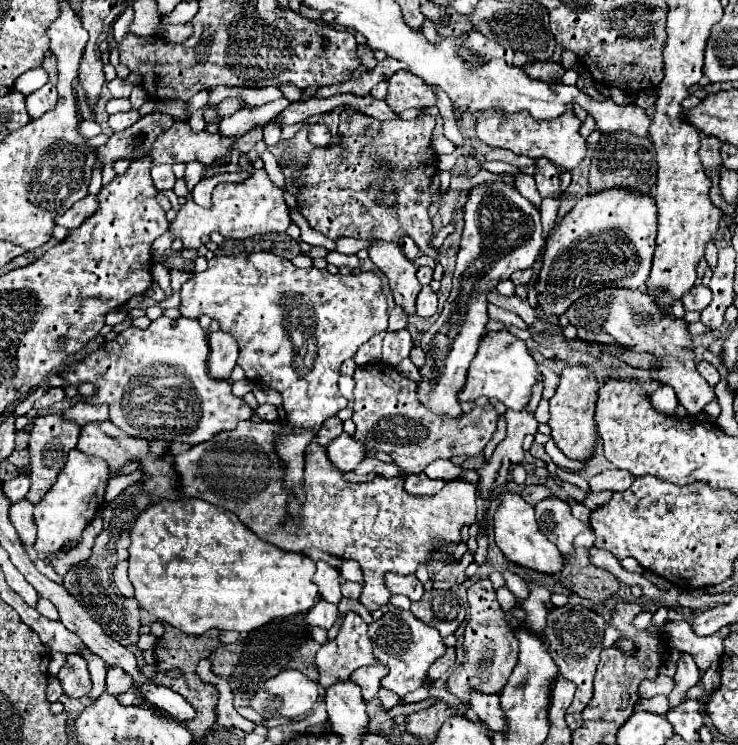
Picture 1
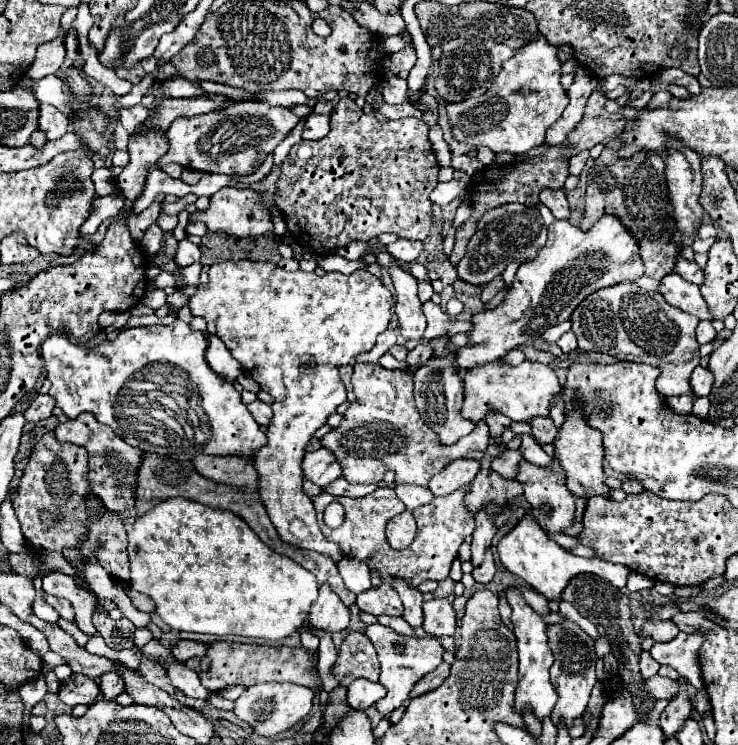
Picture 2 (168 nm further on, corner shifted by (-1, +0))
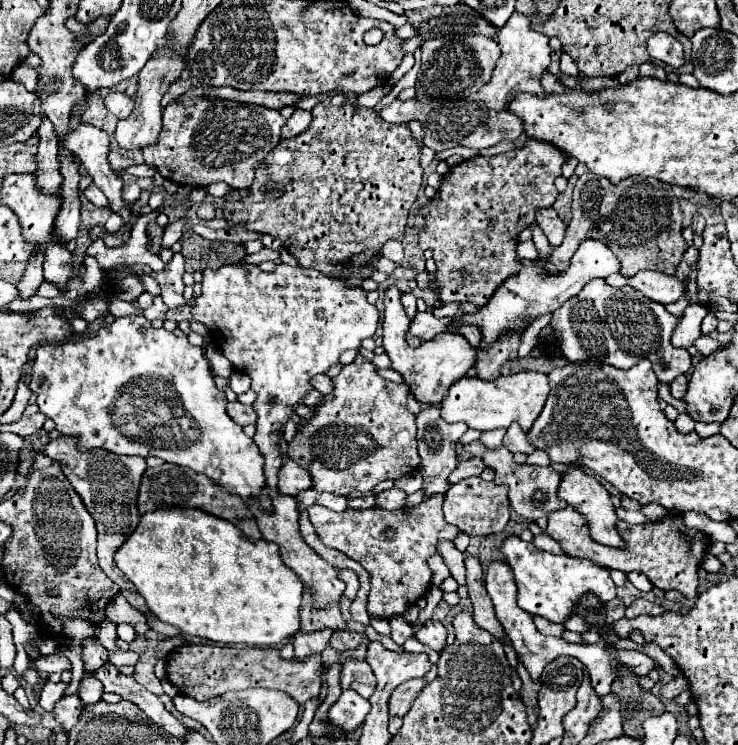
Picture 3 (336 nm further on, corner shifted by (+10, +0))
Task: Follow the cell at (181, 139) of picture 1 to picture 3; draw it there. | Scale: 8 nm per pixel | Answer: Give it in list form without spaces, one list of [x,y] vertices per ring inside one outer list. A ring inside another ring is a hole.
[[[188,96],[180,104],[170,102],[164,108],[160,138],[154,146],[142,150],[144,162],[176,184],[208,186],[226,182],[232,188],[248,188],[252,186],[254,170],[280,142],[284,122],[286,118],[278,110],[264,106]]]

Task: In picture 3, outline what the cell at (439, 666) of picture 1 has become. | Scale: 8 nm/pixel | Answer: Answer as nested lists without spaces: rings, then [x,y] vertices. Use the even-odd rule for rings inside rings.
[[[414,678],[414,680],[408,680],[408,682],[400,684],[400,686],[392,692],[392,696],[390,696],[390,700],[388,700],[390,714],[392,714],[392,716],[404,716],[404,714],[410,710],[414,698],[422,692],[422,688],[424,688],[426,684],[428,684],[426,678],[418,678],[418,680]]]

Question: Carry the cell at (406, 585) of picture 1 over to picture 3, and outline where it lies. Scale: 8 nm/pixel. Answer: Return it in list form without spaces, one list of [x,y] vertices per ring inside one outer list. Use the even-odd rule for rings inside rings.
[[[396,614],[396,616],[392,616],[390,618],[390,626],[392,626],[392,640],[400,646],[400,644],[404,644],[404,640],[408,638],[408,636],[412,636],[412,624],[402,616],[402,614]]]

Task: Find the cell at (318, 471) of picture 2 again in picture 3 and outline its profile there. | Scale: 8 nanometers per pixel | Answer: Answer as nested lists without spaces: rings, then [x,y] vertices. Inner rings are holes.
[[[288,460],[278,472],[278,490],[282,494],[298,496],[298,492],[308,490],[308,488],[312,488],[312,478],[310,478],[308,470],[304,470],[300,464]]]

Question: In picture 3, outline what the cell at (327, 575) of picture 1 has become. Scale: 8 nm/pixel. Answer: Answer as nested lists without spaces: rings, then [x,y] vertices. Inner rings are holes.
[[[328,628],[318,630],[318,632],[312,632],[312,634],[304,634],[302,630],[296,632],[294,638],[292,638],[294,658],[296,660],[304,660],[306,656],[310,656],[314,652],[322,652],[328,646],[330,636],[332,636],[332,630],[328,630]]]

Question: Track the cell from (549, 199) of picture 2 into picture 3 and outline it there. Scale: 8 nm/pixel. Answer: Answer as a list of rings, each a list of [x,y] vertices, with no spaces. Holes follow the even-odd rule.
[[[540,208],[536,212],[536,222],[544,230],[544,234],[548,236],[552,246],[560,246],[562,244],[566,224],[562,222],[562,218],[556,214],[554,208]]]

